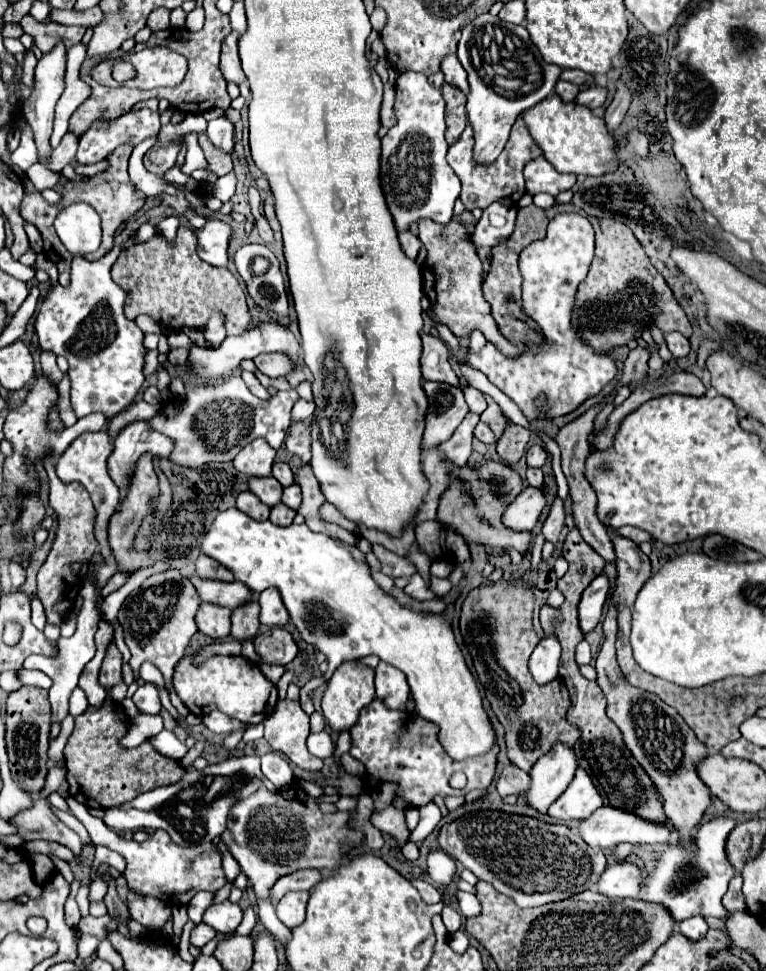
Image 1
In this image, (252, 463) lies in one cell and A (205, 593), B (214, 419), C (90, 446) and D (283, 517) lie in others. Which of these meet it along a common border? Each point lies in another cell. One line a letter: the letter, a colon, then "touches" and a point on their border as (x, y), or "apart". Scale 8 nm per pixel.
A: apart
B: touches (251, 441)
C: apart
D: apart

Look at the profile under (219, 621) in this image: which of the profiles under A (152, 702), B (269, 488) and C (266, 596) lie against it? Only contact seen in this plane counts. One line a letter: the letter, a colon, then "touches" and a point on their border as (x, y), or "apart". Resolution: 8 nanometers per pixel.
A: apart
B: apart
C: apart

